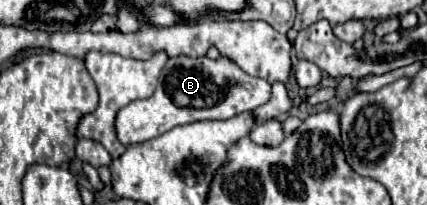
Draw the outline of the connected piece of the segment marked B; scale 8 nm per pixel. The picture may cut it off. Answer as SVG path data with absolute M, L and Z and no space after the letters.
M172 56L162 68L164 76L150 98L134 100L124 106L116 116L118 140L126 146L132 142L152 140L174 126L198 122L204 118L226 120L236 116L238 112L254 110L268 102L270 84L262 78L246 74L236 62L220 56L216 60L210 58L190 58L190 56Z

